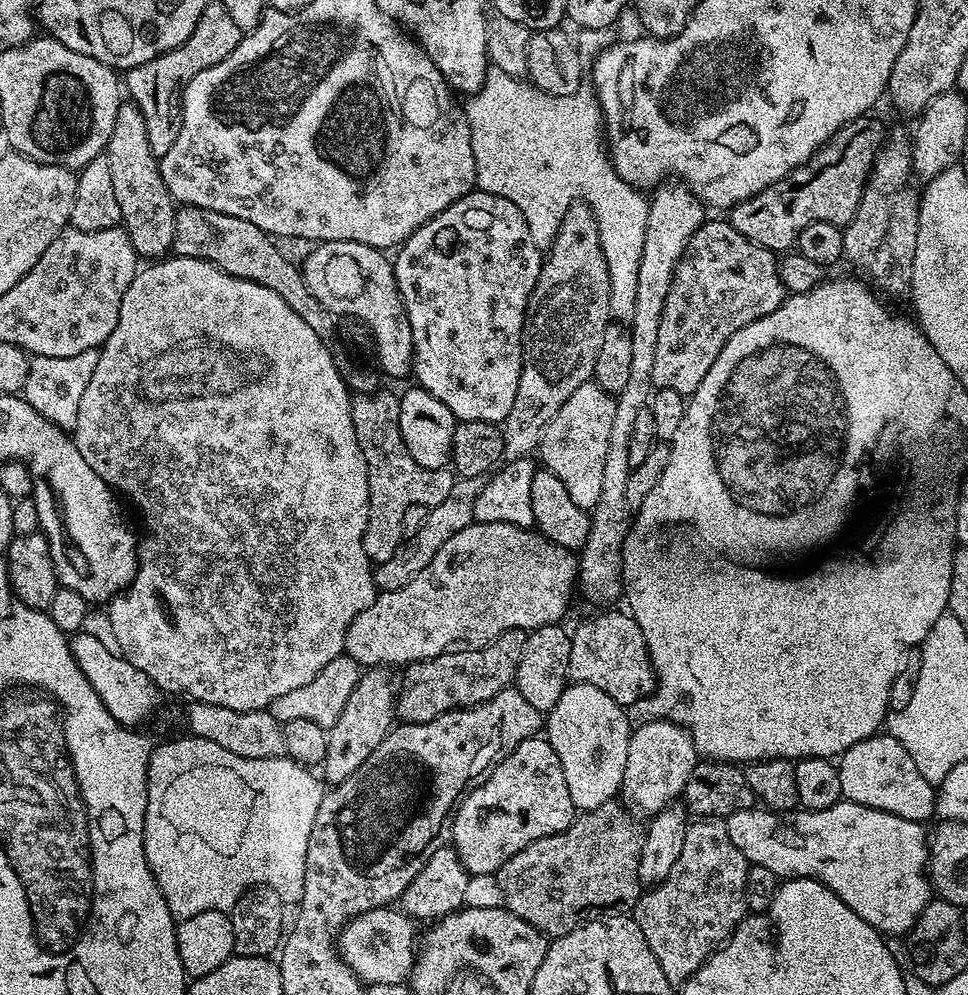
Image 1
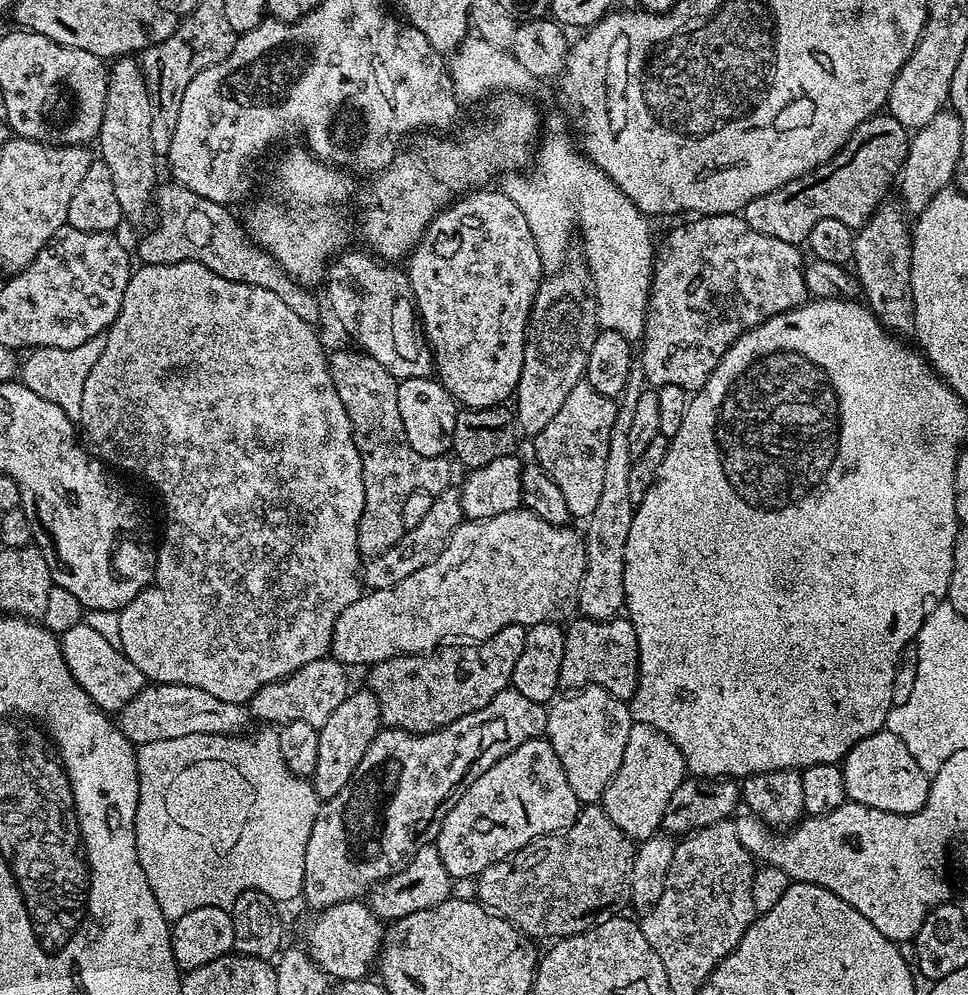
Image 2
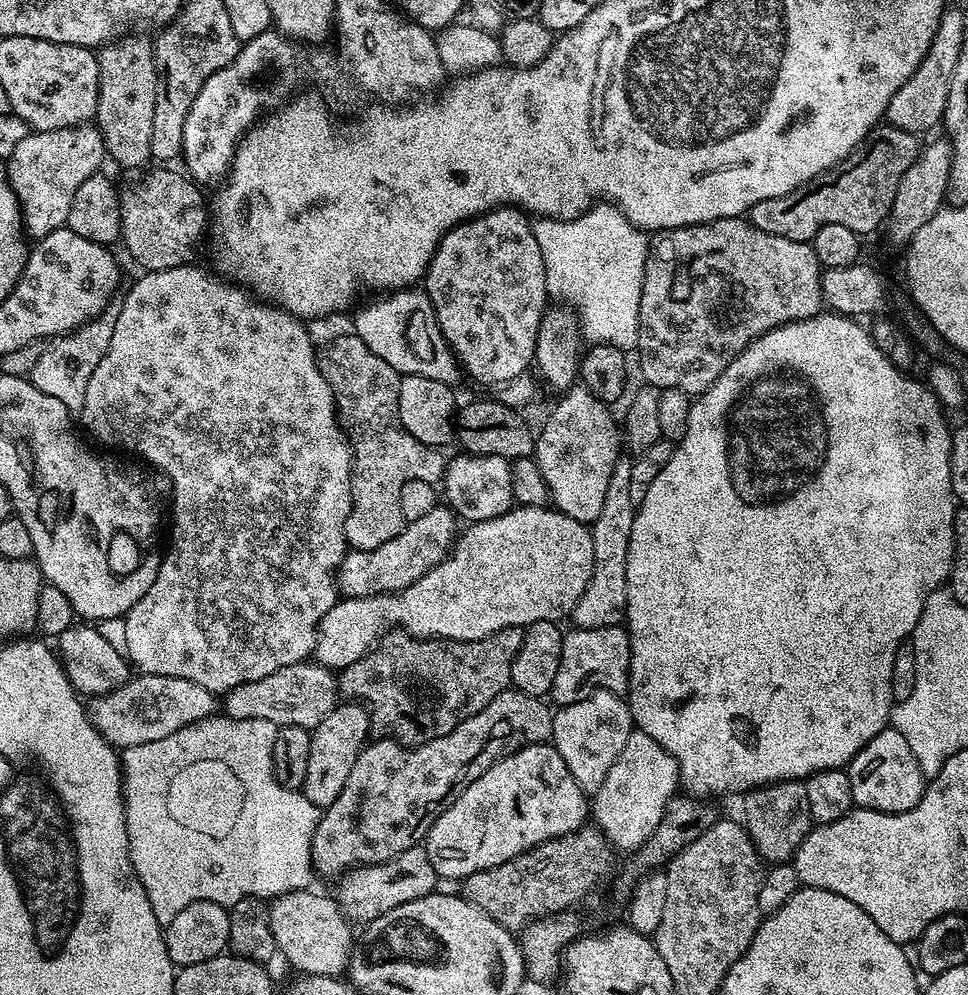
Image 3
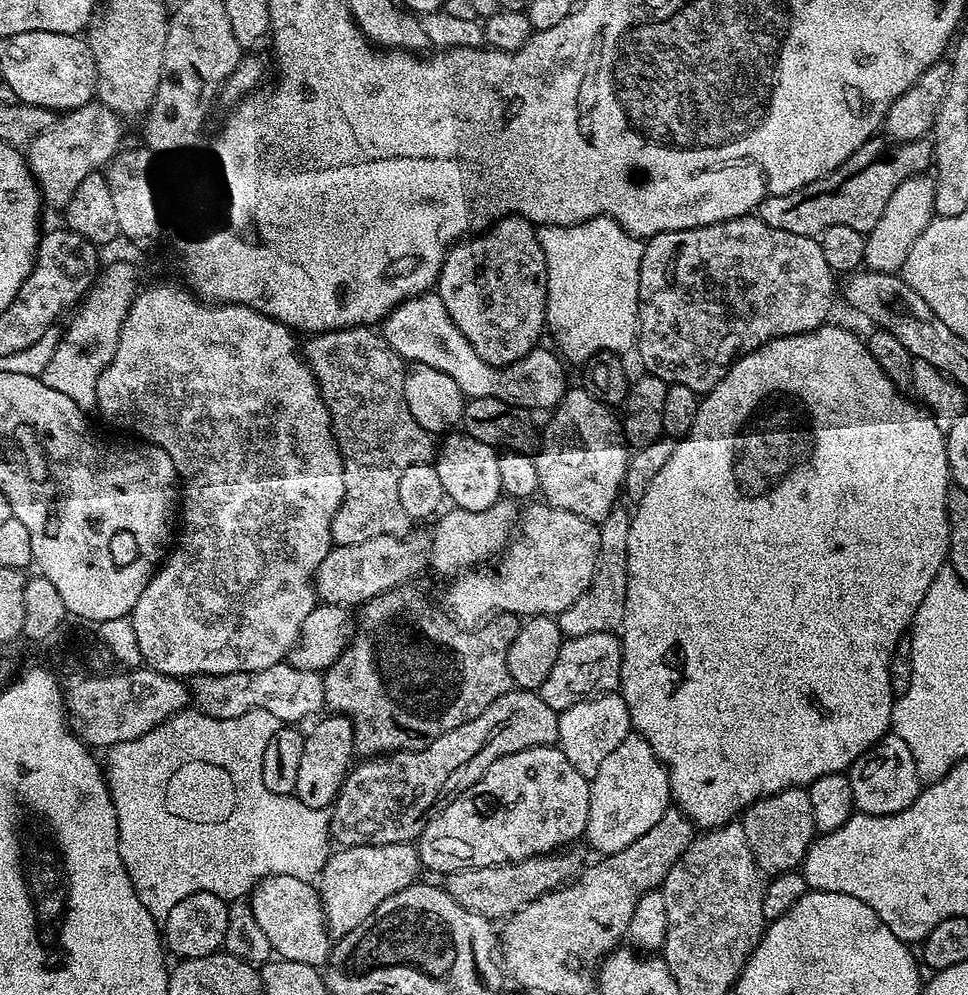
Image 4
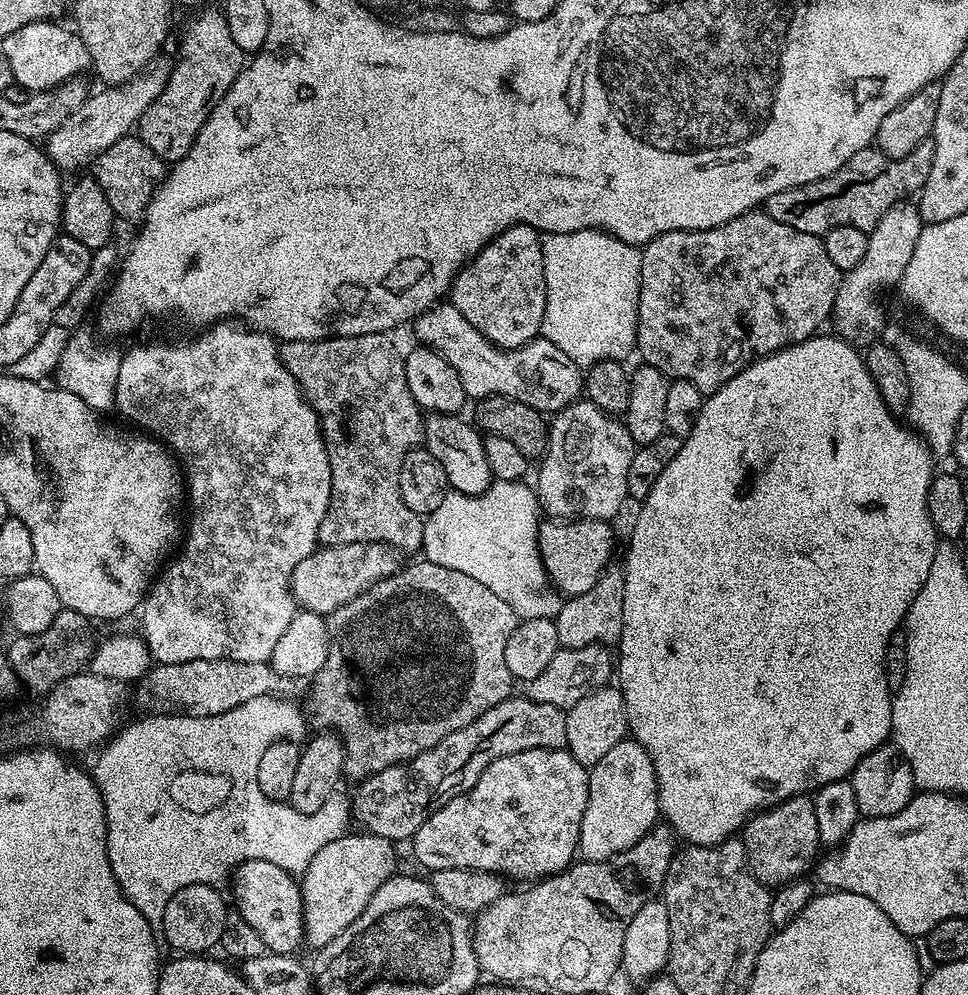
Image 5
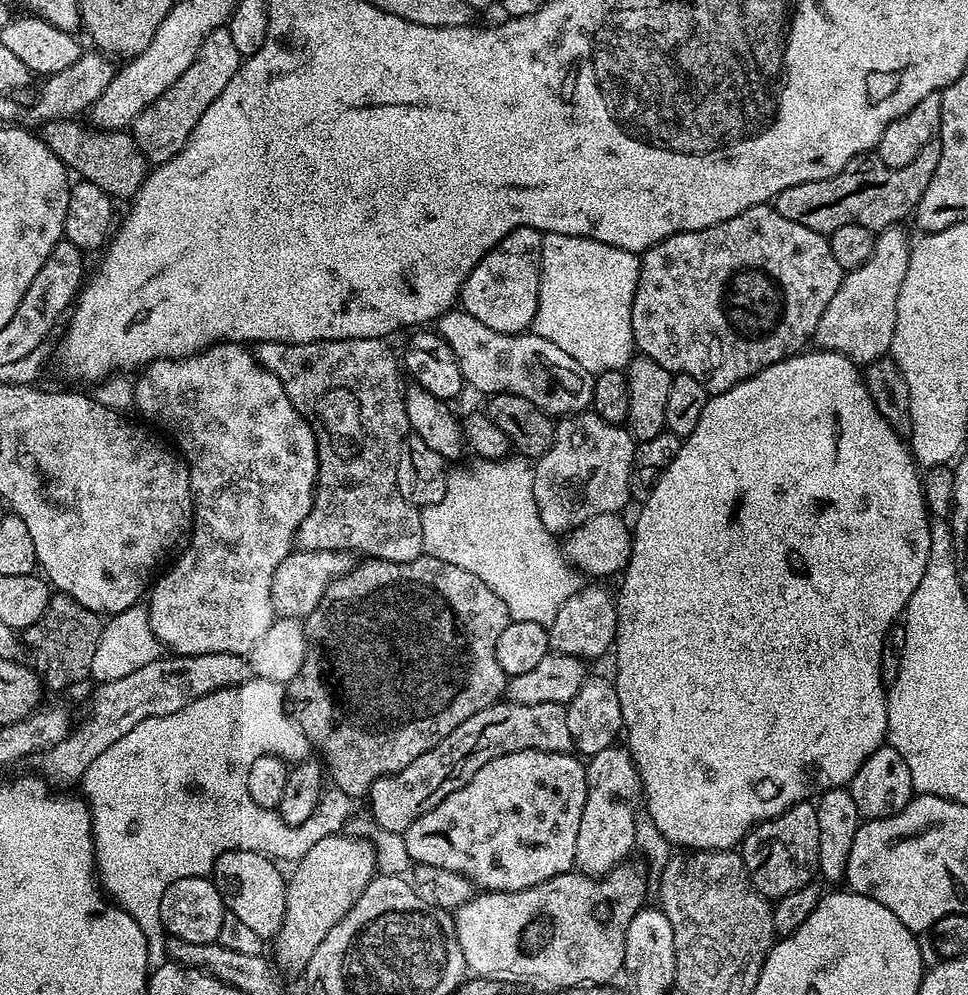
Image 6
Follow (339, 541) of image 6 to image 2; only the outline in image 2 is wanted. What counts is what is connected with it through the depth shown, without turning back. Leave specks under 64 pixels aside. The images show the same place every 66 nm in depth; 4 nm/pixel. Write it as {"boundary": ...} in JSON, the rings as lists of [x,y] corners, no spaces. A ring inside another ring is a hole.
{"boundary":[[[344,348],[341,352],[331,353],[328,356],[328,369],[330,370],[330,378],[334,378],[334,390],[338,390],[338,398],[342,398],[342,406],[346,406],[346,414],[350,418],[350,426],[354,434],[354,442],[358,446],[358,454],[363,458],[362,462],[362,478],[364,479],[364,489],[366,490],[366,498],[364,499],[364,509],[362,510],[362,518],[360,525],[358,525],[358,546],[360,547],[361,557],[371,558],[382,554],[386,550],[390,550],[390,546],[394,546],[406,531],[404,523],[402,522],[402,506],[406,506],[406,498],[410,498],[410,494],[415,492],[430,492],[439,494],[449,487],[448,484],[452,480],[452,472],[448,469],[448,456],[435,456],[434,458],[426,458],[422,454],[418,454],[418,450],[414,450],[414,446],[406,443],[406,434],[402,430],[402,414],[398,414],[398,381],[392,377],[390,370],[386,370],[386,366],[381,366],[379,362],[374,362],[374,358],[369,356],[363,350],[355,350],[351,352],[350,349]]]}

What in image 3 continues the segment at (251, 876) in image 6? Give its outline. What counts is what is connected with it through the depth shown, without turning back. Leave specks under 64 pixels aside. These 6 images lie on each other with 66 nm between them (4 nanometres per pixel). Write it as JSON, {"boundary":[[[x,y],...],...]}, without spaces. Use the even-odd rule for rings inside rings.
{"boundary":[[[312,891],[283,892],[267,905],[276,951],[297,968],[297,973],[343,977],[348,970],[348,959],[354,951],[353,925],[333,897],[331,900],[320,892]]]}

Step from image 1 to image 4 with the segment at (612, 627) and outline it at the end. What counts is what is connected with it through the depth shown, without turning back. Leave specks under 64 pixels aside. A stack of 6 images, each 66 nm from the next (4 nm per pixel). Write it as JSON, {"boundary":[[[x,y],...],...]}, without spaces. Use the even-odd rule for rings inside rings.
{"boundary":[[[599,632],[598,634],[586,634],[585,636],[573,636],[565,639],[564,645],[558,650],[558,659],[546,677],[546,682],[538,690],[538,695],[546,706],[553,708],[555,712],[562,713],[570,706],[574,706],[579,700],[587,700],[589,696],[600,694],[612,694],[620,687],[620,671],[622,670],[622,650],[620,649],[620,636],[615,632]]]}

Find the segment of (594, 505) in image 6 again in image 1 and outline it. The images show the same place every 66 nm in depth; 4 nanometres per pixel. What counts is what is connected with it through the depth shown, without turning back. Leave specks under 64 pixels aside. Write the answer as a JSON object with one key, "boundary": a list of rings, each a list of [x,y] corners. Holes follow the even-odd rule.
{"boundary":[[[589,382],[578,386],[570,398],[566,398],[562,410],[550,418],[550,426],[544,428],[538,449],[538,460],[549,468],[566,486],[566,494],[575,505],[590,510],[602,495],[602,469],[606,462],[606,446],[610,446],[610,430],[614,427],[616,397],[602,386]]]}

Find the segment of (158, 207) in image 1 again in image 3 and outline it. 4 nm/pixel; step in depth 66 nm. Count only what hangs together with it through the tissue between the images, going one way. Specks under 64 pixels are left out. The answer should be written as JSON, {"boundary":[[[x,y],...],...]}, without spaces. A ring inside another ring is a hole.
{"boundary":[[[129,34],[113,40],[111,44],[99,49],[96,61],[98,62],[98,106],[94,122],[104,135],[104,150],[124,168],[143,169],[144,163],[152,160],[150,150],[150,134],[154,130],[154,106],[156,92],[160,88],[160,74],[156,67],[156,49],[153,41],[139,40],[139,35]]]}

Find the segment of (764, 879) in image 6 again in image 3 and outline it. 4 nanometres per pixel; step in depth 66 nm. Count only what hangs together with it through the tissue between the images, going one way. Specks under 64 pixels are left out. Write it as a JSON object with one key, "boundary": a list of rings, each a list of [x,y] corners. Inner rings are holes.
{"boundary":[[[777,780],[775,784],[762,784],[743,793],[742,800],[744,800],[742,823],[747,828],[748,837],[751,838],[761,861],[769,865],[789,863],[800,843],[806,838],[806,834],[814,827],[804,781]]]}

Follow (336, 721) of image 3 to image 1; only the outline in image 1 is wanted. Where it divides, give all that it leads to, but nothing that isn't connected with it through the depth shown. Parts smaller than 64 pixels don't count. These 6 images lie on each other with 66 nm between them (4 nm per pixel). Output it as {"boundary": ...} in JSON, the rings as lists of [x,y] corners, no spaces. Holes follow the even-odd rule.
{"boundary":[[[372,666],[361,671],[358,686],[354,686],[346,702],[346,710],[342,710],[338,722],[334,722],[334,726],[328,729],[322,776],[329,785],[346,782],[346,778],[350,778],[350,774],[354,774],[354,770],[358,770],[358,766],[362,766],[362,762],[366,762],[366,758],[370,758],[370,754],[382,746],[382,738],[386,738],[386,734],[397,723],[398,688],[392,685],[392,676],[388,672],[391,671],[384,666]]]}

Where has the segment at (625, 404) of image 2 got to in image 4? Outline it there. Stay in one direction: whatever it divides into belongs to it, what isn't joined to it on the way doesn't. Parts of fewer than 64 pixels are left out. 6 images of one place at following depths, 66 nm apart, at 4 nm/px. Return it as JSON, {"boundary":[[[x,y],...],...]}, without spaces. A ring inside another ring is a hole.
{"boundary":[[[623,506],[613,508],[611,514],[600,524],[600,557],[594,570],[590,586],[558,618],[561,632],[565,637],[585,636],[599,632],[619,633],[624,627],[626,614],[626,582],[628,581],[628,535],[632,517]]]}

